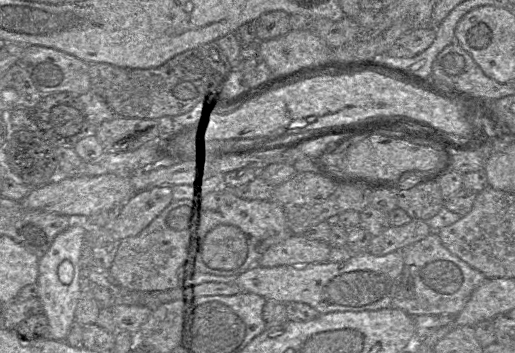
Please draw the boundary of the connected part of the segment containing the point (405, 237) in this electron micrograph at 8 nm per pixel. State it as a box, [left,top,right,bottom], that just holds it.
[367,219,432,256]

